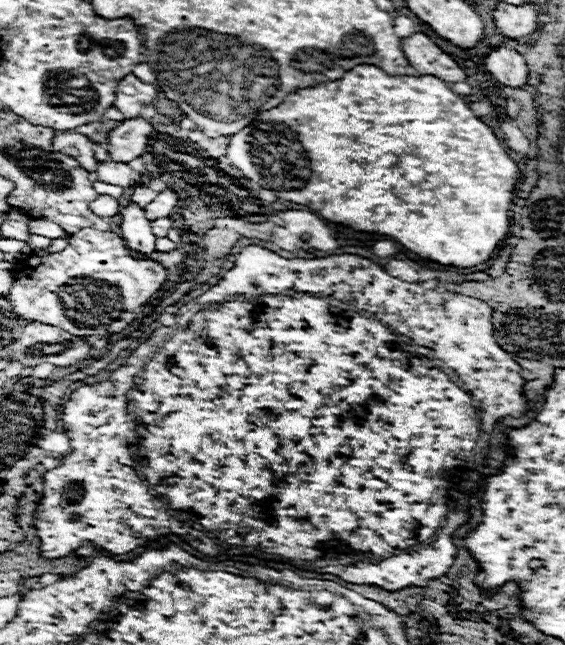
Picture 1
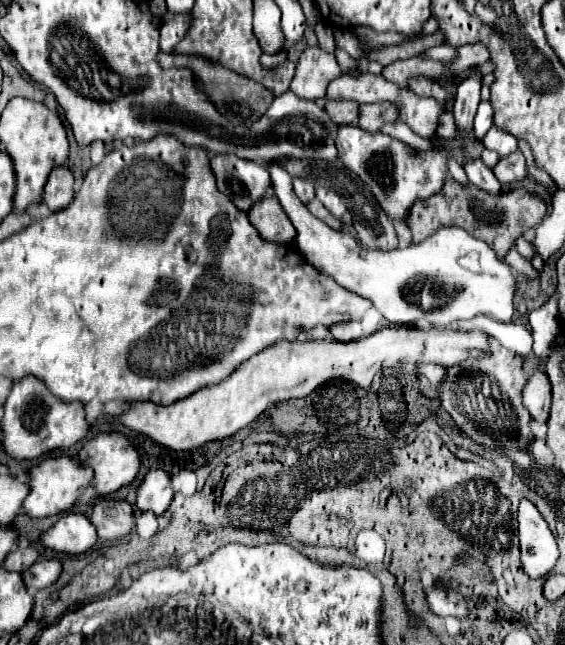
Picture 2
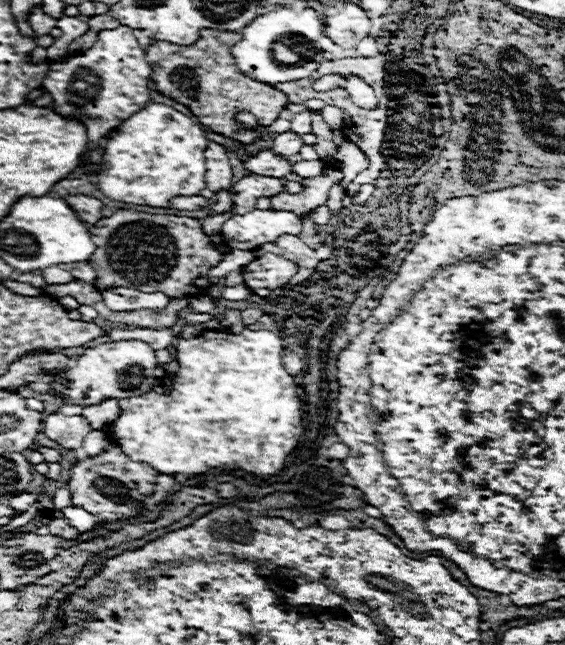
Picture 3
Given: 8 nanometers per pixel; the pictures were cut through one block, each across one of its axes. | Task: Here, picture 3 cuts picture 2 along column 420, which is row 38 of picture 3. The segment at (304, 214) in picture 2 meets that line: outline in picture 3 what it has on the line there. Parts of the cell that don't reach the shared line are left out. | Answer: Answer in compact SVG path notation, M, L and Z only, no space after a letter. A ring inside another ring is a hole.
M280 8L274 12L268 12L264 16L258 16L256 20L252 20L252 24L242 28L242 40L238 44L232 46L232 56L240 68L240 72L244 72L244 76L260 80L264 84L278 84L278 82L290 82L290 80L300 80L300 78L310 78L312 68L302 68L302 66L286 66L286 64L278 64L272 56L272 44L276 40L280 40L282 36L288 34L298 34L298 36L306 36L312 42L318 42L322 36L322 22L318 18L318 12L312 8L304 8L304 10L296 10L296 8Z

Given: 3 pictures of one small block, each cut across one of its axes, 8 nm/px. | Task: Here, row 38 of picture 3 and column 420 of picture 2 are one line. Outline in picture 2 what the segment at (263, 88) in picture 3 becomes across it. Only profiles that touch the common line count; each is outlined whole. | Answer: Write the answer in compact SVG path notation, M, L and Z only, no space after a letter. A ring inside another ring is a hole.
M448 178L440 192L436 192L430 198L416 200L410 206L410 212L406 216L406 226L412 232L412 242L424 240L442 226L458 226L468 234L472 234L474 238L484 240L490 248L494 248L496 256L502 260L508 254L508 250L514 246L516 238L524 236L530 228L536 228L544 216L546 216L544 198L540 198L534 192L528 192L526 188L514 188L498 196L490 196L488 192L482 192L472 184L464 186Z

